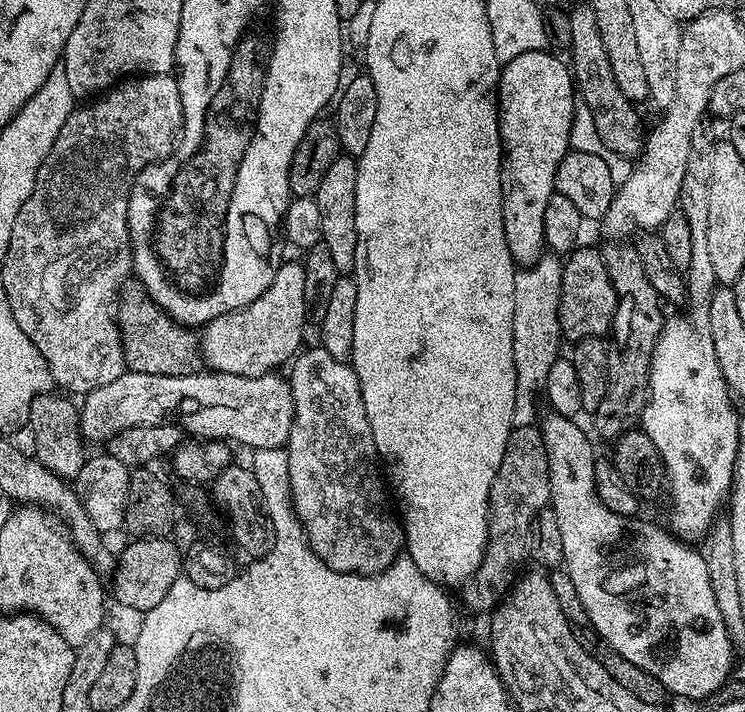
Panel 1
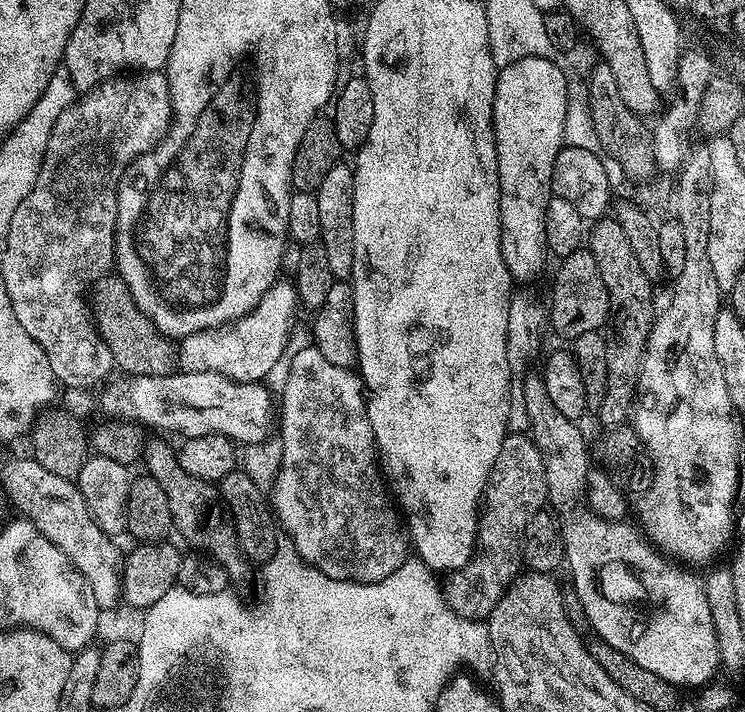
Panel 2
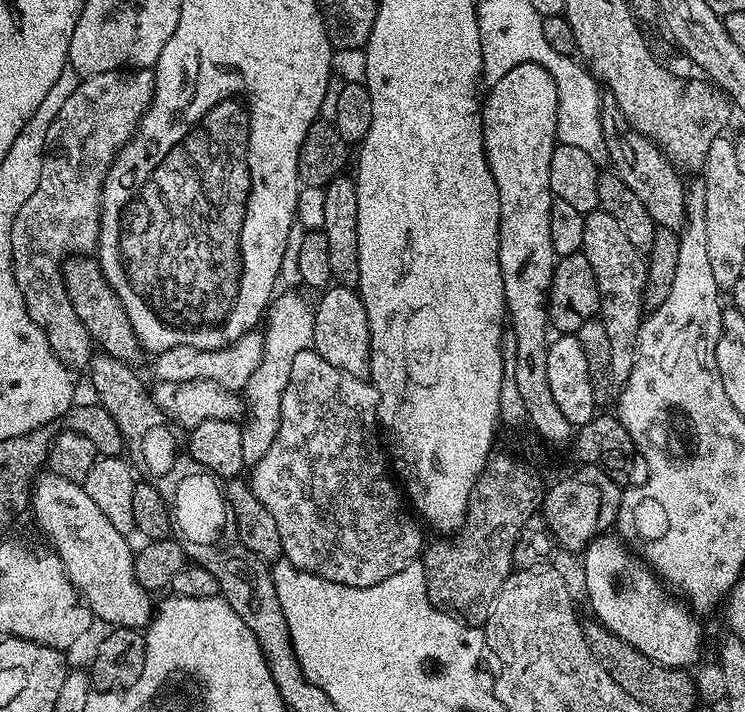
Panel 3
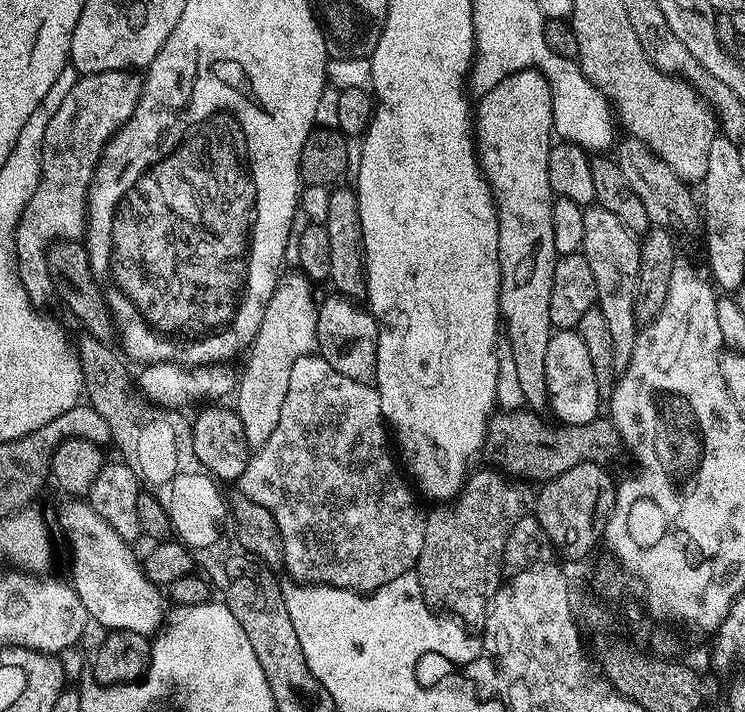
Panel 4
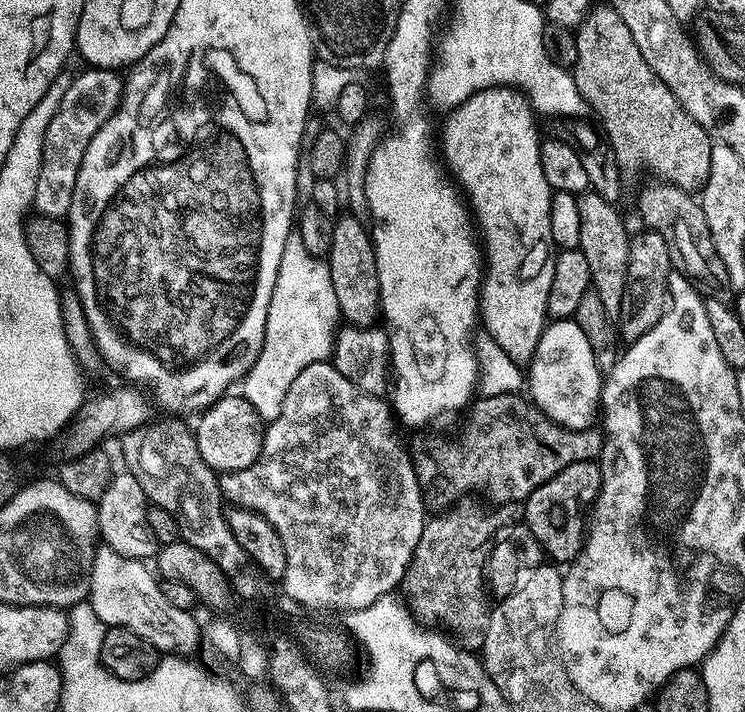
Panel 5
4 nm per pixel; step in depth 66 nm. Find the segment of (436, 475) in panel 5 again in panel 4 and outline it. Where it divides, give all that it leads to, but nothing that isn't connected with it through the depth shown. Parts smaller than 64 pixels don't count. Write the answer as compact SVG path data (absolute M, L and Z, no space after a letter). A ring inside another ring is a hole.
M512 410L500 415L504 416L496 414L491 417L486 440L490 448L492 444L492 452L501 464L499 467L509 477L525 476L528 480L547 482L582 462L611 465L611 460L622 452L618 430L608 418L581 424L561 424L551 419L543 420L540 417L543 415L536 410Z

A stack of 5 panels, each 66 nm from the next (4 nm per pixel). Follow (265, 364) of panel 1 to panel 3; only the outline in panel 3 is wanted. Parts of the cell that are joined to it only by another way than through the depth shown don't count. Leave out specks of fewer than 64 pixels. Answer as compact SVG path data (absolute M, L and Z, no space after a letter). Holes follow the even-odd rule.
M250 331L229 348L214 351L198 351L190 346L176 346L159 353L156 357L154 372L161 383L185 384L187 382L208 381L222 386L230 392L243 391L250 375L258 368L264 353L264 337L257 331Z

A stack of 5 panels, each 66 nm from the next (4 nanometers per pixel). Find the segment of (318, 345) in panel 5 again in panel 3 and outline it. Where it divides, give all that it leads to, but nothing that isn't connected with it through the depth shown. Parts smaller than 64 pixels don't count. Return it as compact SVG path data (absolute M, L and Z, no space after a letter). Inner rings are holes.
M282 292L273 299L266 318L268 330L263 333L264 353L261 361L242 391L246 397L246 421L248 420L248 424L243 425L242 458L248 466L254 466L259 460L266 458L266 450L274 446L274 438L278 438L278 426L282 418L282 394L290 378L290 366L294 366L294 358L298 358L298 354L313 347L313 305L308 305L296 292Z

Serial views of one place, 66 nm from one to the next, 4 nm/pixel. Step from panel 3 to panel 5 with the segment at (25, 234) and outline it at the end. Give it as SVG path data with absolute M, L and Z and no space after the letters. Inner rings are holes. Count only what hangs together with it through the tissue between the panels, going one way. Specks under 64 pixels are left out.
M110 68L83 69L85 72L73 75L70 90L58 106L54 119L46 130L46 142L42 146L42 170L38 170L38 190L34 190L34 208L41 216L51 218L67 217L74 198L74 186L78 182L78 172L86 154L86 148L106 126L106 122L120 108L124 99L125 77Z

